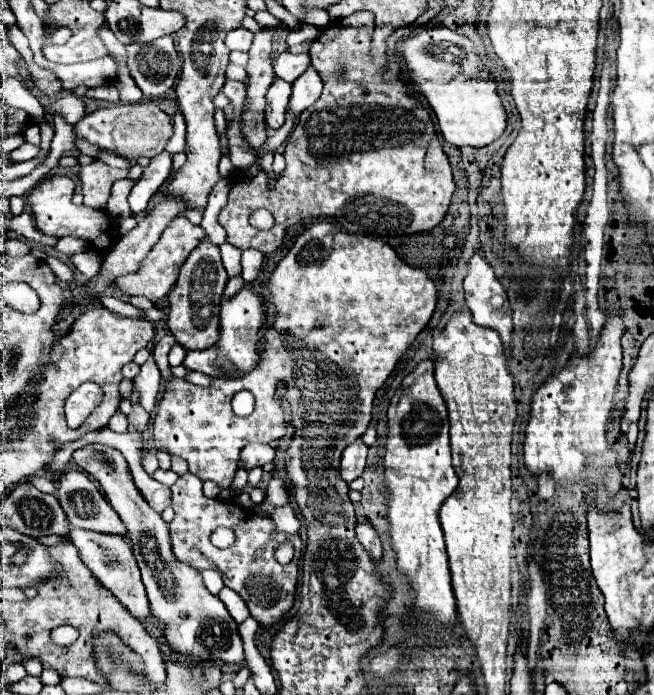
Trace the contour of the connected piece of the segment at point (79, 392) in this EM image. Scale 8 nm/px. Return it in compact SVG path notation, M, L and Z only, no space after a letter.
M94 383L80 385L66 401L66 421L70 429L78 429L100 401L100 389Z

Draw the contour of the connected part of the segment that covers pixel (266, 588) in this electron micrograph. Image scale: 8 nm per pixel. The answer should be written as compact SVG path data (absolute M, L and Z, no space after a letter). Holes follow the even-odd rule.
M186 473L172 485L172 509L174 519L168 525L172 537L172 549L178 561L192 565L198 571L214 569L224 575L226 587L240 593L250 609L250 617L254 617L260 625L272 627L280 623L280 619L292 609L296 585L298 585L298 559L302 555L302 541L298 535L286 535L276 531L274 521L268 515L254 513L252 509L242 507L242 523L240 523L240 505L234 501L208 499L202 493L202 481ZM218 527L228 527L234 531L236 541L228 549L218 549L210 543L210 535ZM282 541L292 541L296 547L296 555L288 565L280 565L274 559L274 551Z

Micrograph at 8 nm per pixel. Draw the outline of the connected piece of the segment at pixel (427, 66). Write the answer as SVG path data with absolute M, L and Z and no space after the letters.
M420 27L420 31L402 41L402 59L406 67L412 71L412 83L416 83L416 91L424 95L438 117L438 125L442 137L456 147L486 147L496 141L506 129L506 111L496 91L496 79L490 69L482 63L476 45L446 27Z

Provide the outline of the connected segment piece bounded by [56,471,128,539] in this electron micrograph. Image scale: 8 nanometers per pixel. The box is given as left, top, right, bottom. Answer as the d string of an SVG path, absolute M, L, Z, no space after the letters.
M64 471L64 473L58 475L56 481L58 481L56 497L58 497L60 505L64 507L72 527L86 529L86 531L98 531L98 533L106 533L106 535L122 535L124 539L128 539L126 525L120 521L118 513L110 507L110 503L104 499L104 495L100 495L96 483L86 477L86 473L82 473L82 471Z

